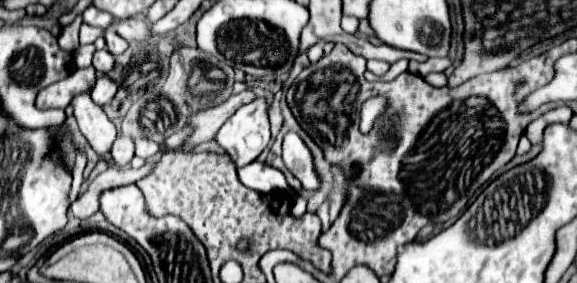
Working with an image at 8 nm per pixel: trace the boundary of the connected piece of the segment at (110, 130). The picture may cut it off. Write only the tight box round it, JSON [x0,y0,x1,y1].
[71,92,117,156]

